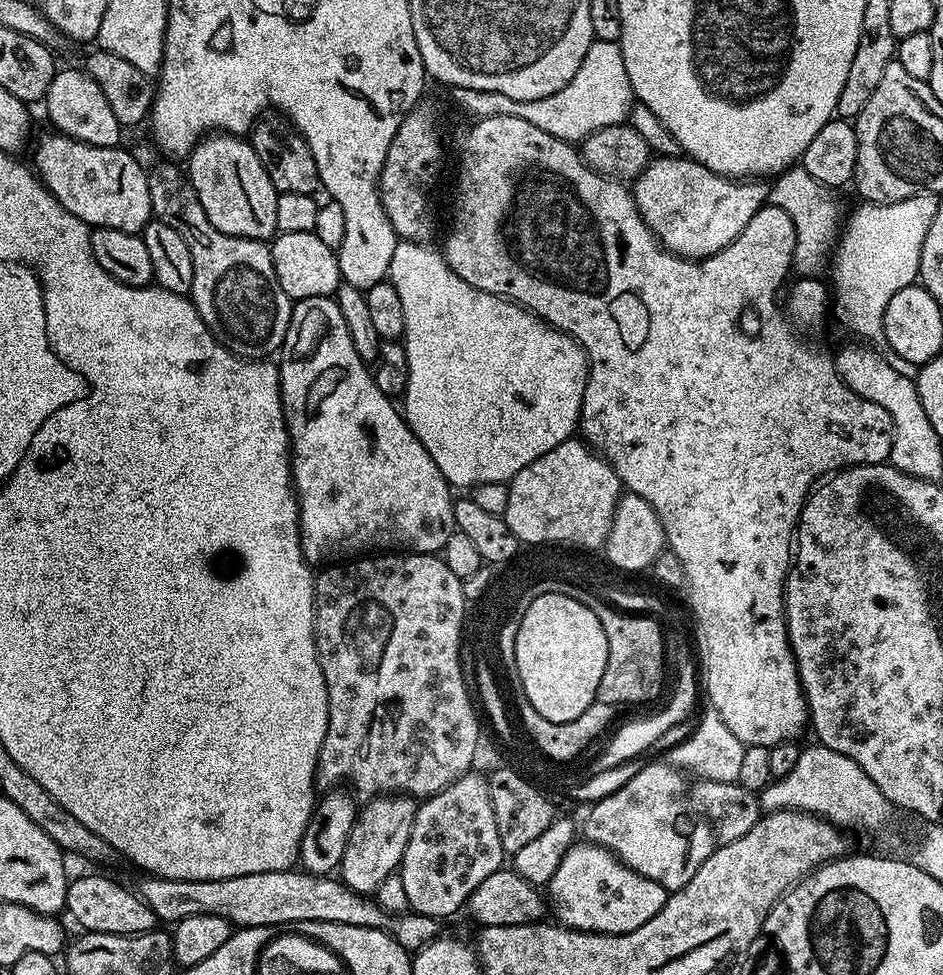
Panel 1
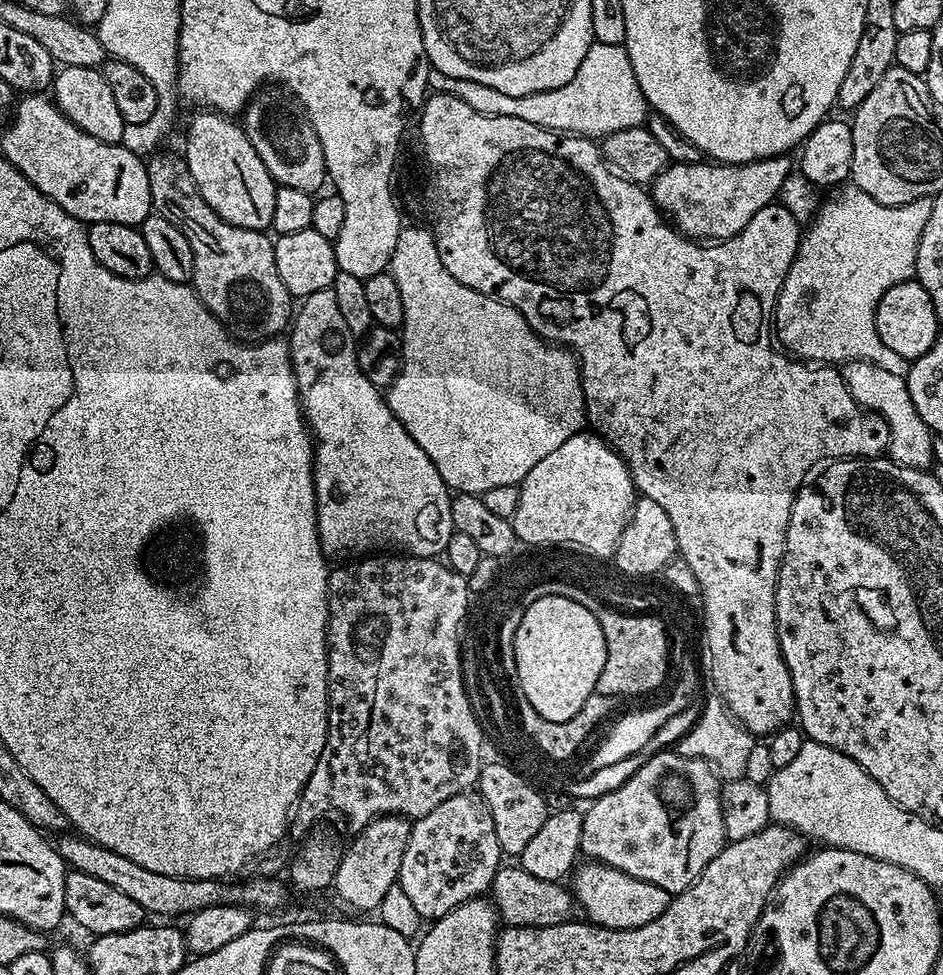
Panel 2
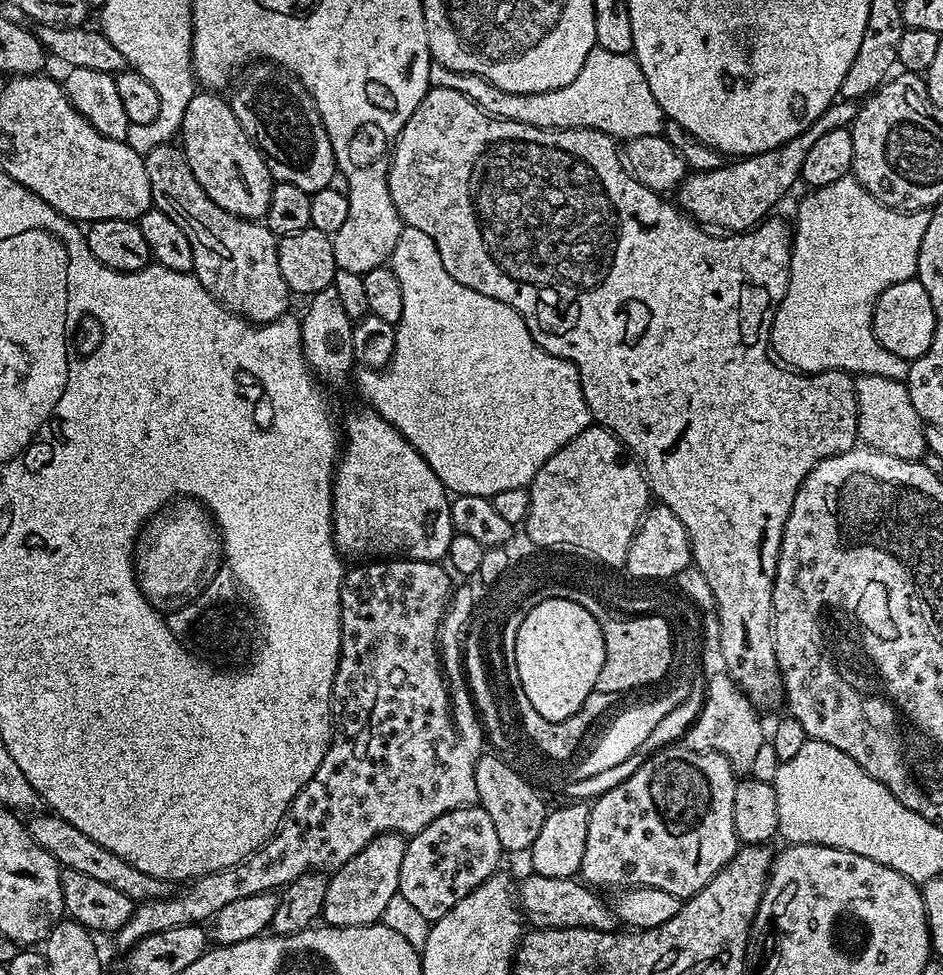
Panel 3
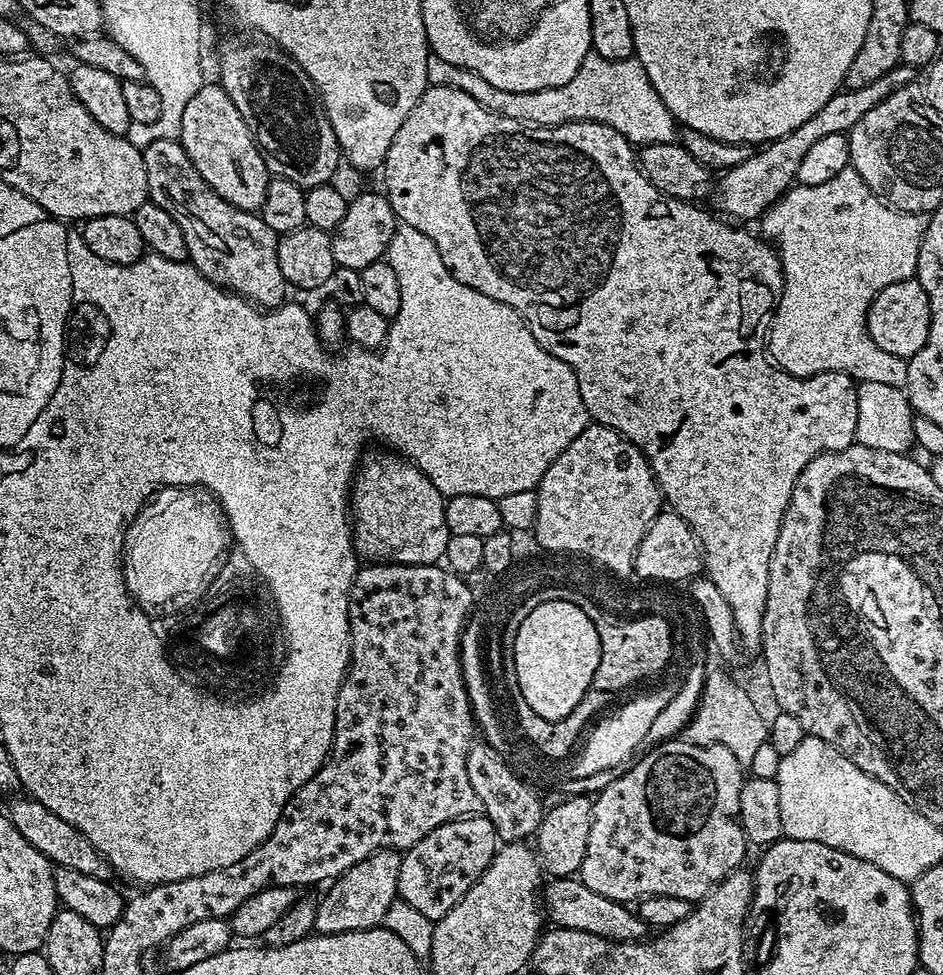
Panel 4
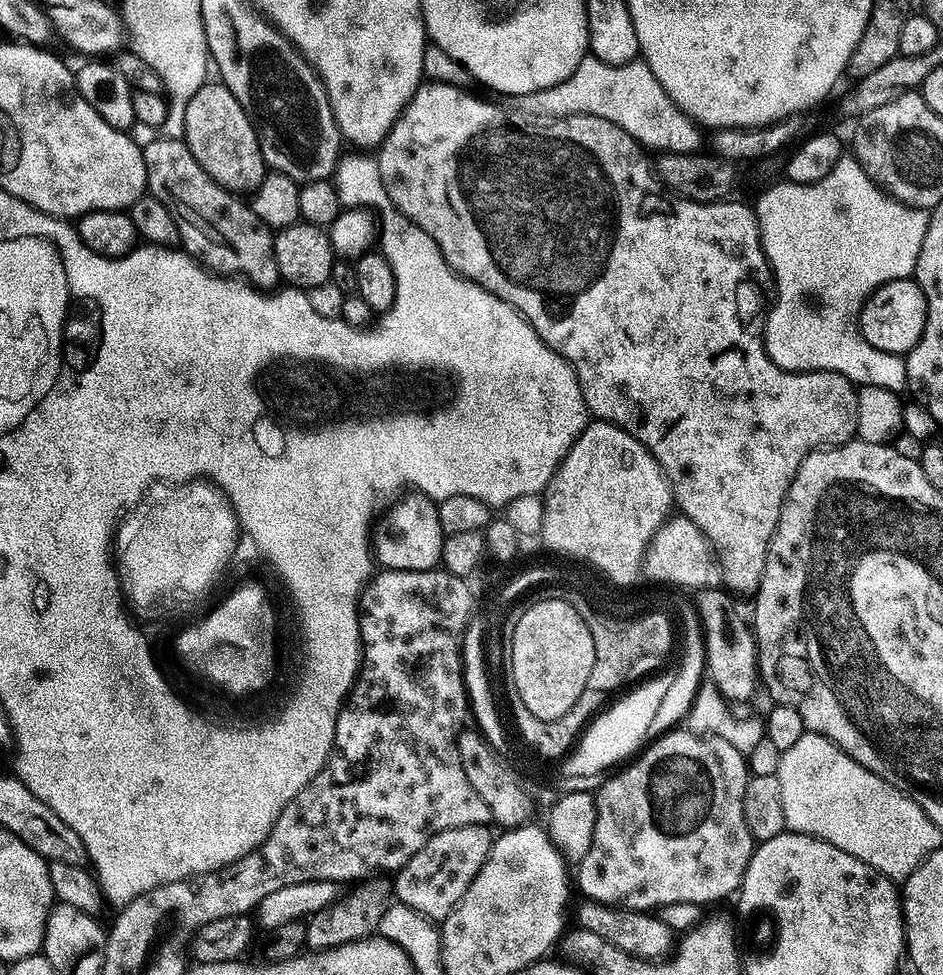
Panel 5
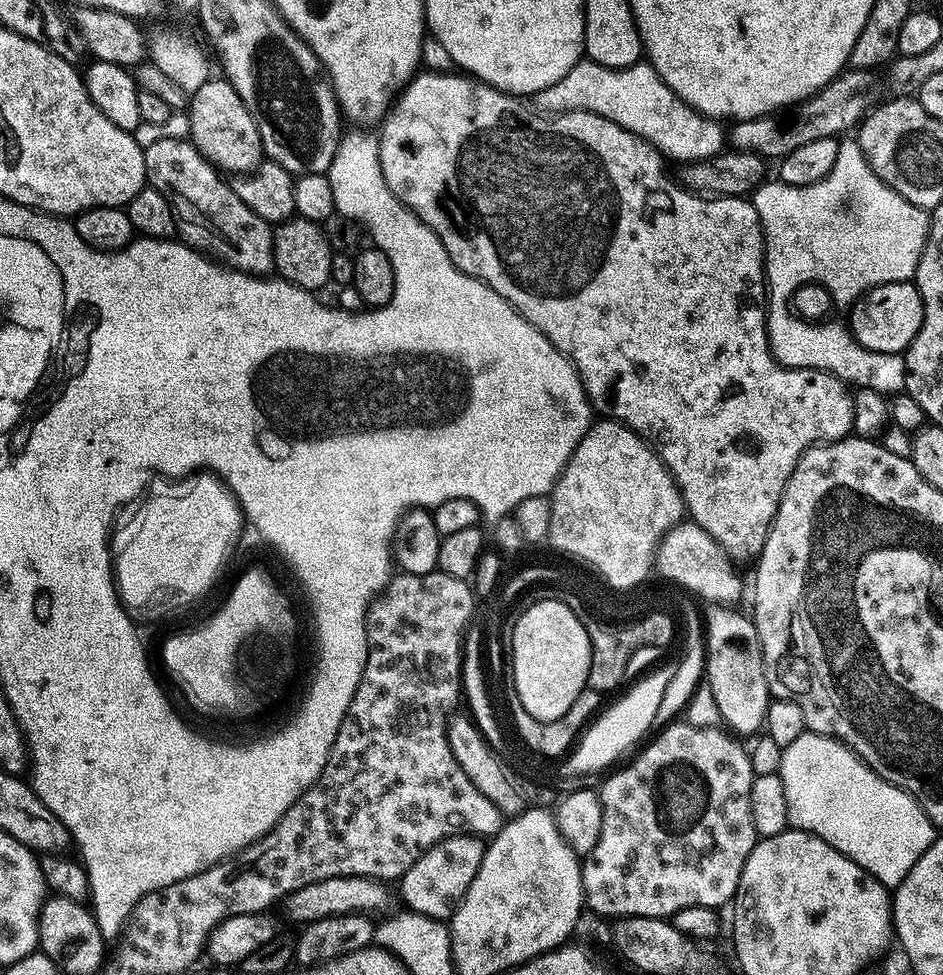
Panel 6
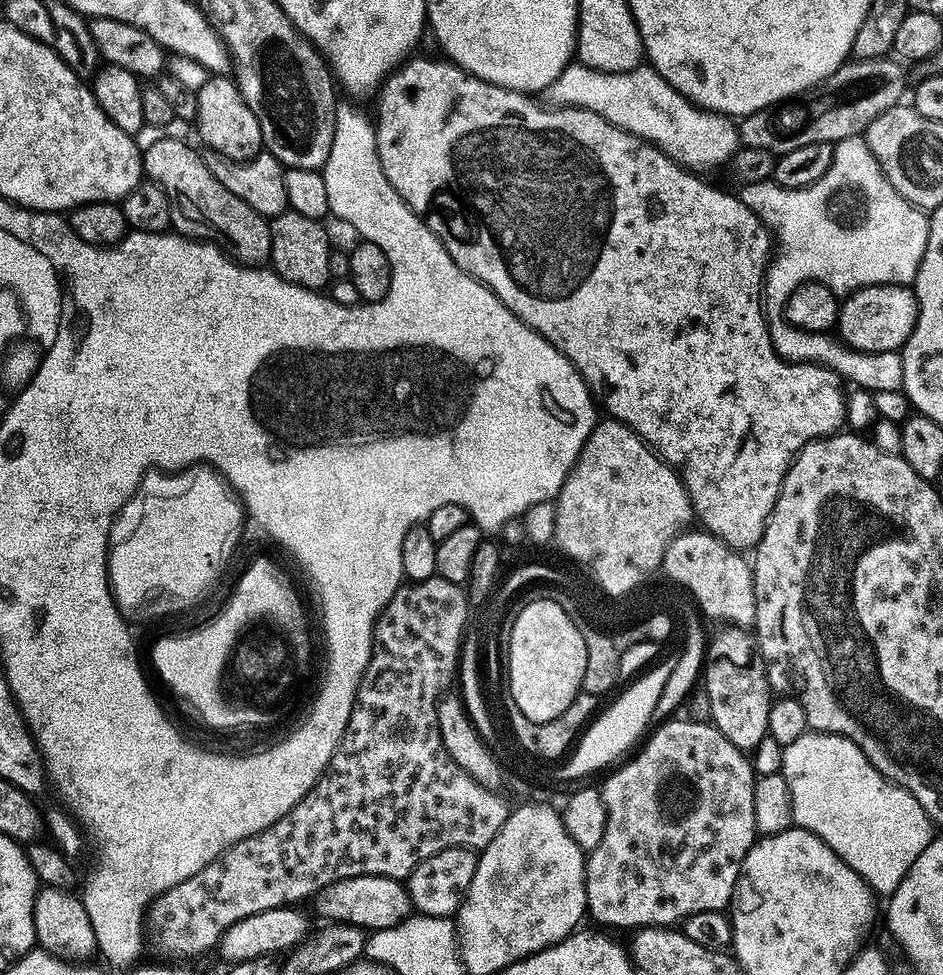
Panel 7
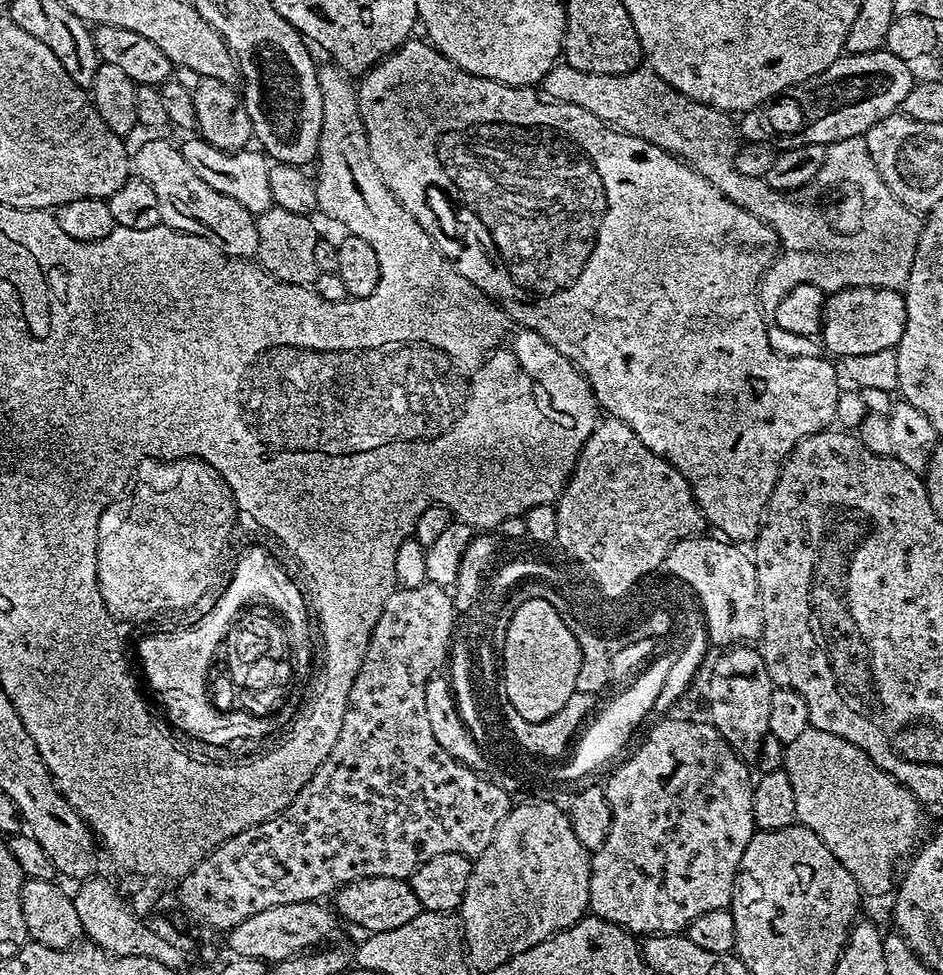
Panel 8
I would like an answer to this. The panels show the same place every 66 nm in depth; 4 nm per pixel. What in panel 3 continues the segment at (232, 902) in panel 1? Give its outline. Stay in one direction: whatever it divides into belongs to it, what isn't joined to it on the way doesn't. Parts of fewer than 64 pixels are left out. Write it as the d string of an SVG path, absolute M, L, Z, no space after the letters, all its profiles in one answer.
M33 815L27 821L28 833L32 835L34 842L38 842L38 846L42 846L42 850L46 850L46 854L53 856L61 868L78 870L78 874L86 874L86 878L106 882L106 886L114 886L114 890L126 894L126 898L130 898L134 902L161 900L164 896L172 895L173 881L142 874L142 870L138 870L138 866L130 866L130 862L126 862L122 858L118 858L118 854L106 850L106 846L98 846L98 842L94 842L94 838L86 838L86 834L82 834L82 830L78 830L61 816L40 815Z

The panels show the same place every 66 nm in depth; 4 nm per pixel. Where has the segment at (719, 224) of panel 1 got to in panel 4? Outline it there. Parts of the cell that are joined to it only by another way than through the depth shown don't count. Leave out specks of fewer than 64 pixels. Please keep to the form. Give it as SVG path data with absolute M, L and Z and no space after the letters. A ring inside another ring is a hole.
M897 66L891 68L886 74L882 74L874 82L870 82L868 86L844 88L835 92L830 98L830 102L826 102L826 106L822 106L822 110L818 110L818 114L810 114L810 118L806 118L806 122L802 122L802 126L798 126L798 130L794 130L777 140L771 140L769 144L753 151L752 156L746 158L740 165L734 165L727 169L721 175L724 177L721 180L719 177L715 181L710 199L725 212L721 212L725 217L735 218L740 222L748 222L744 220L752 220L755 216L756 219L763 217L764 213L789 188L793 187L798 174L798 162L802 162L806 150L810 150L810 146L814 146L814 142L818 142L818 138L826 138L826 134L851 132L858 122L858 118L862 118L862 114L866 114L866 110L872 110L891 92L906 84L913 83L913 80L913 69L907 66ZM732 216L737 216L737 218Z

